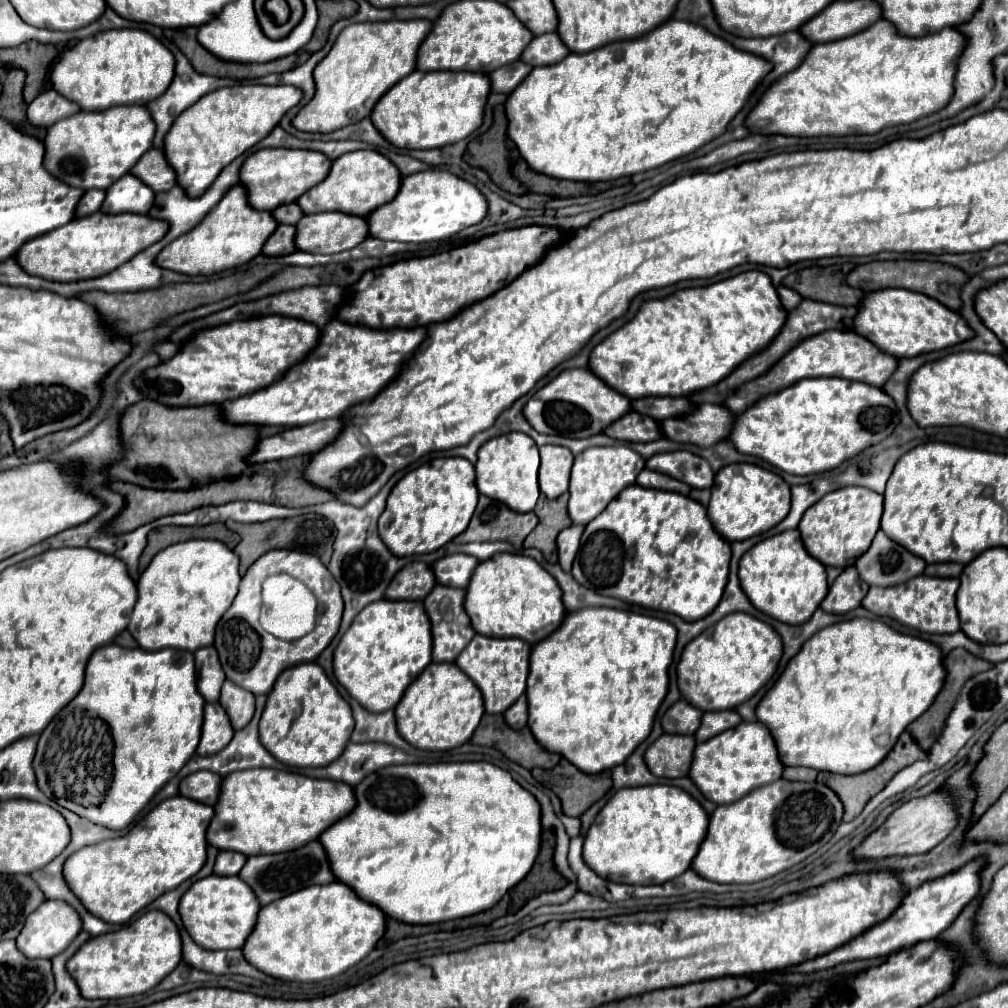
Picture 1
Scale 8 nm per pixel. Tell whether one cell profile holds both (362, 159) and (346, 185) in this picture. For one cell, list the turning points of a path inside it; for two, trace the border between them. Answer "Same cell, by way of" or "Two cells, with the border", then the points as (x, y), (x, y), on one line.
Same cell, by way of (352, 172)

